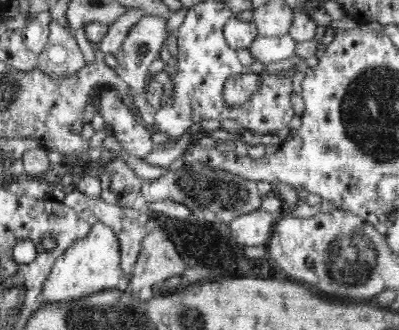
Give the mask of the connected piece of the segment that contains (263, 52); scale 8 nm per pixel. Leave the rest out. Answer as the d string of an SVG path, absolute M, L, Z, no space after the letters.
M289 33L271 38L259 36L249 50L253 58L262 61L264 65L269 65L276 61L291 59L293 56L297 57L297 44Z

